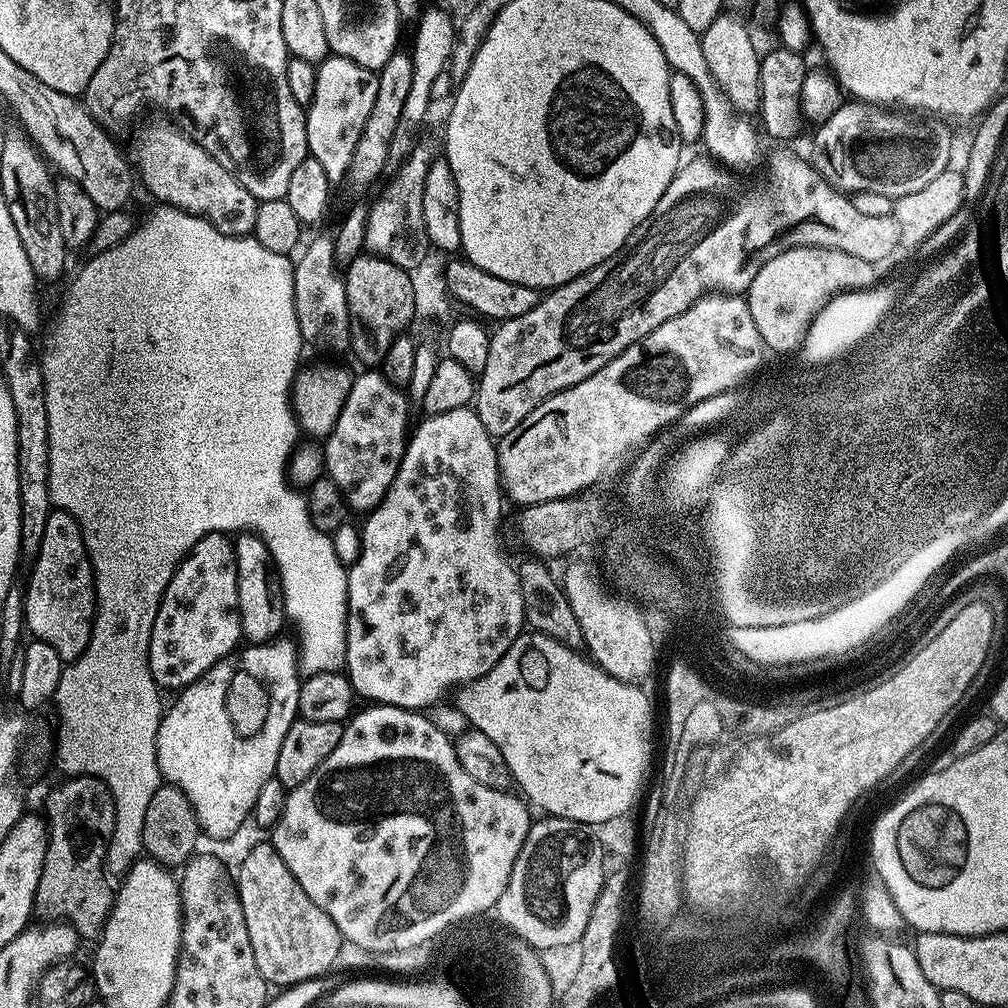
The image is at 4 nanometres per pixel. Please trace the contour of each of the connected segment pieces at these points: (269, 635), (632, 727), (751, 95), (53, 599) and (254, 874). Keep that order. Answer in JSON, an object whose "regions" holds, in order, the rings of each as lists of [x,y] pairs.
{"regions":[[[[237,535],[234,545],[237,566],[236,608],[240,618],[240,631],[245,641],[262,644],[279,637],[280,627],[286,624],[284,591],[280,585],[280,574],[276,570],[276,563],[272,560],[270,550],[262,543],[259,536]]],[[[516,668],[512,674],[514,674],[514,680],[508,680],[508,682],[514,682],[514,686],[508,686],[508,690],[496,690],[492,694],[472,692],[472,716],[467,723],[473,729],[490,738],[494,746],[500,751],[505,768],[508,769],[514,784],[521,788],[519,791],[526,797],[527,803],[532,806],[537,804],[542,810],[541,813],[547,814],[549,817],[560,817],[579,822],[586,822],[586,820],[606,821],[631,813],[632,803],[640,796],[640,787],[644,784],[644,775],[647,774],[648,763],[652,760],[652,704],[648,701],[647,694],[640,689],[643,687],[627,684],[621,679],[614,678],[608,670],[598,676],[598,680],[596,678],[594,680],[578,680],[580,676],[570,676],[564,682],[544,678],[542,684],[522,680],[522,672],[520,670],[516,672]]],[[[722,14],[702,33],[700,38],[702,55],[710,70],[716,87],[724,93],[724,99],[731,102],[737,113],[759,113],[762,108],[760,94],[760,62],[762,57],[754,54],[754,45],[750,43],[747,23],[732,14]]],[[[53,510],[46,518],[46,528],[42,530],[40,549],[31,565],[32,577],[28,589],[23,589],[24,623],[27,631],[37,641],[48,643],[66,661],[75,661],[86,650],[92,633],[92,618],[96,615],[96,582],[92,575],[92,564],[88,561],[88,551],[80,533],[78,522],[70,515]]],[[[271,842],[265,844],[256,844],[244,856],[244,861],[240,864],[240,876],[238,872],[238,891],[240,900],[242,902],[242,914],[246,918],[246,930],[250,934],[250,946],[254,946],[254,958],[258,962],[258,970],[262,970],[264,979],[268,981],[269,985],[289,986],[302,983],[304,980],[312,980],[317,976],[325,975],[333,971],[336,959],[340,956],[340,944],[342,945],[342,937],[338,926],[334,926],[334,922],[326,913],[312,901],[306,894],[306,890],[302,890],[300,883],[294,878],[294,874],[290,874],[290,870],[286,866],[286,862],[282,862],[282,858],[276,853],[276,846]]]]}

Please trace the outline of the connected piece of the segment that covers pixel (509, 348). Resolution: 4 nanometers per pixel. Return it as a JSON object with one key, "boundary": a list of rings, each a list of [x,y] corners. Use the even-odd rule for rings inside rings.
{"boundary":[[[644,276],[636,278],[632,286],[634,298],[638,300],[632,310],[618,322],[618,330],[606,334],[606,340],[588,350],[566,350],[560,340],[560,322],[564,318],[566,308],[566,292],[561,288],[553,288],[526,314],[513,320],[503,321],[497,332],[491,333],[488,345],[490,354],[486,354],[486,366],[478,373],[474,407],[482,426],[494,438],[510,434],[530,410],[534,410],[546,398],[564,392],[570,386],[590,378],[606,362],[610,362],[622,350],[637,344],[646,334],[658,330],[662,322],[682,314],[696,299],[692,296],[660,296],[660,292],[640,292],[640,284],[644,284]],[[634,308],[644,308],[634,310]]]}

